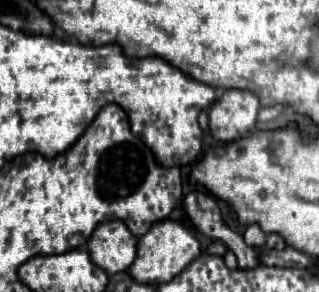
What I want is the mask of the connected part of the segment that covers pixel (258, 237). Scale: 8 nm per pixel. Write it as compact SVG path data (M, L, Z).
M261 229L259 231L245 231L243 239L251 247L263 247L265 245L265 233Z

